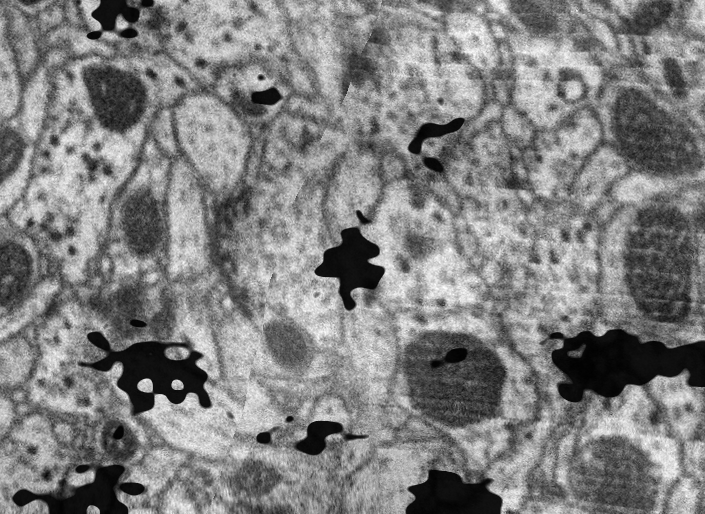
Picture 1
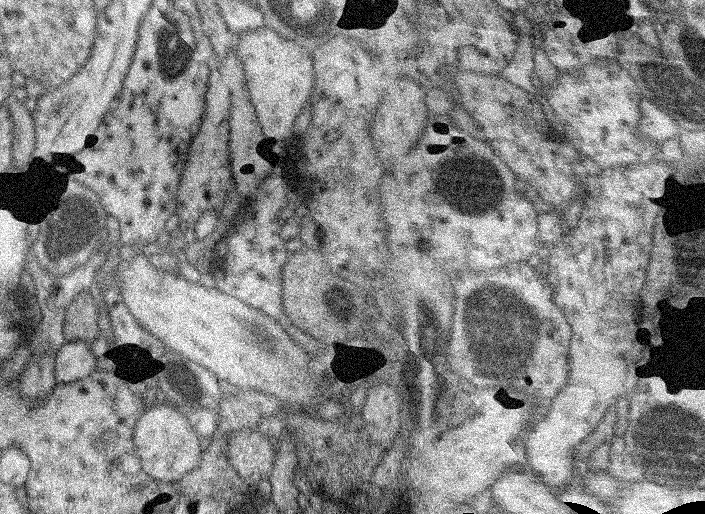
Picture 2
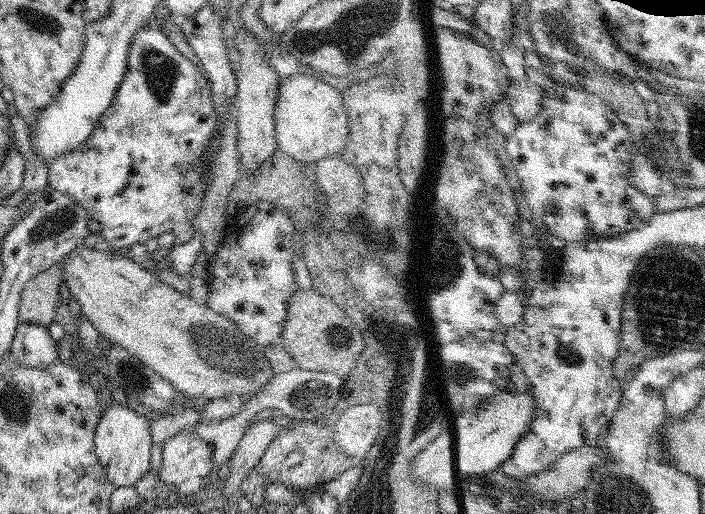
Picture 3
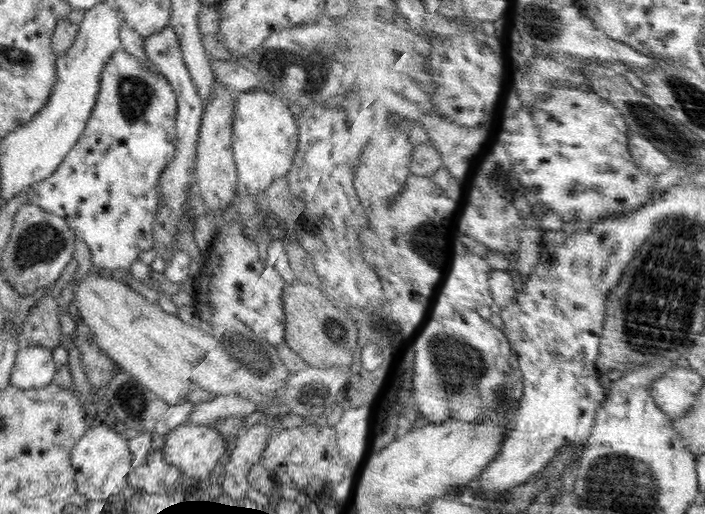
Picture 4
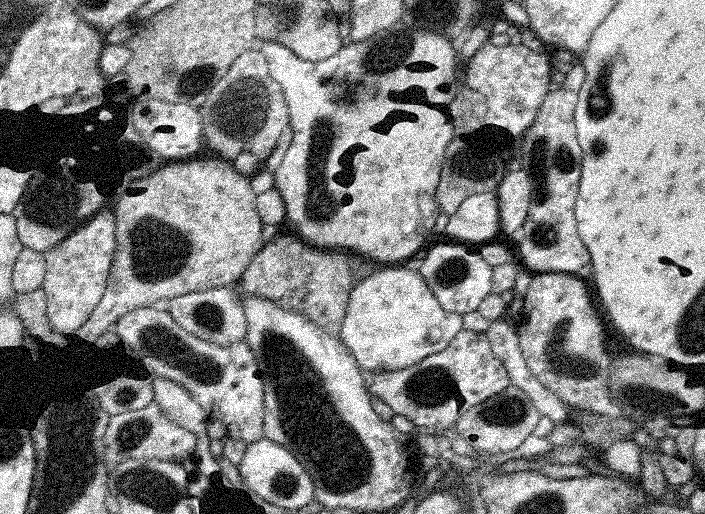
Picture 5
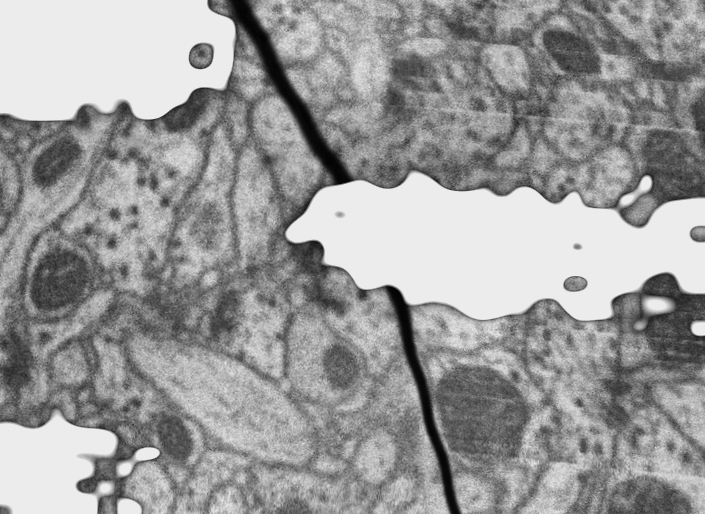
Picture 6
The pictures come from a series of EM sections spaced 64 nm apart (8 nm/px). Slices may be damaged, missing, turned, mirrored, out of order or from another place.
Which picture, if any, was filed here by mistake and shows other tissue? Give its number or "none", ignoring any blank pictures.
5

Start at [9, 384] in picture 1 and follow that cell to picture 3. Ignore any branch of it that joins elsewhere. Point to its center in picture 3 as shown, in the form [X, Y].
[40, 294]

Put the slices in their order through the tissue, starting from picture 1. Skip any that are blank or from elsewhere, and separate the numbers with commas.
1, 6, 2, 4, 3

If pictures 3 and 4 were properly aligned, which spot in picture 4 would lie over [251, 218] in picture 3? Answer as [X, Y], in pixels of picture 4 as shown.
[223, 246]

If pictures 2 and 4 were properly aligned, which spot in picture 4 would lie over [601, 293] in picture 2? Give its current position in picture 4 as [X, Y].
[556, 349]

